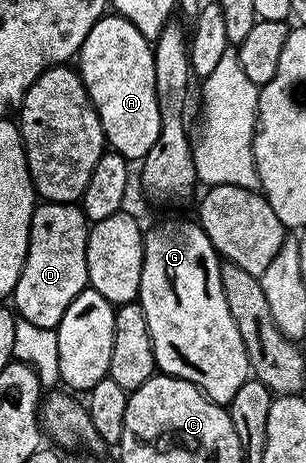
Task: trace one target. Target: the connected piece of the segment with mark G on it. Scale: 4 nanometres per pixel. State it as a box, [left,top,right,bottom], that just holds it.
[138,219,250,405]

